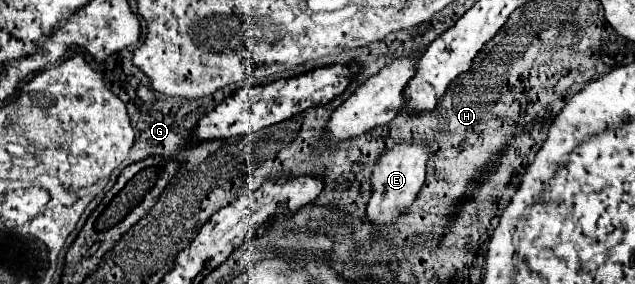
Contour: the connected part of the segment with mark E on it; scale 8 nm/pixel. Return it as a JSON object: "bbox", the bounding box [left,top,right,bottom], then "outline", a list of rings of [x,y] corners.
{"bbox":[367,141,431,229],"outline":[[[401,141],[393,145],[391,149],[385,149],[371,173],[371,199],[367,203],[367,215],[375,229],[379,229],[385,223],[391,223],[395,217],[403,215],[405,209],[415,201],[423,181],[425,181],[425,167],[431,157],[429,145],[423,143],[407,143]]]}

